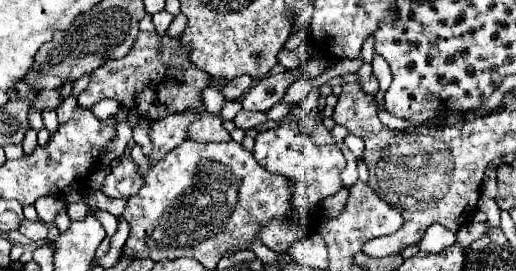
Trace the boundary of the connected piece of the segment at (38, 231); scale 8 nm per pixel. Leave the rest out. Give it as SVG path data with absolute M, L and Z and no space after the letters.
M24 220L22 226L20 226L20 232L30 238L30 240L46 240L48 238L48 224L44 222L30 222L30 220Z

